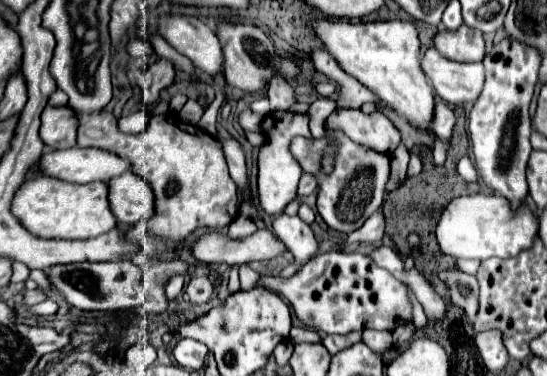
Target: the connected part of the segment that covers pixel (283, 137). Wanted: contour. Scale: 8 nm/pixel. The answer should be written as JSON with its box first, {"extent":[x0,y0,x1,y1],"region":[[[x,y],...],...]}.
{"extent":[258,110,312,216],"region":[[[278,110],[278,112],[266,114],[260,126],[262,126],[262,134],[266,142],[260,146],[260,152],[258,152],[258,202],[268,216],[278,216],[286,208],[286,204],[296,198],[300,166],[290,152],[290,142],[297,136],[312,138],[309,130],[309,116],[288,112],[288,110],[284,112]]]}

